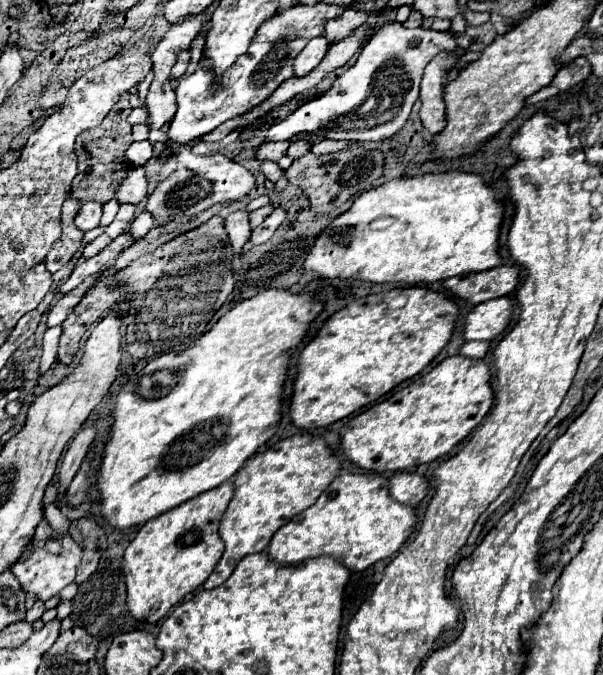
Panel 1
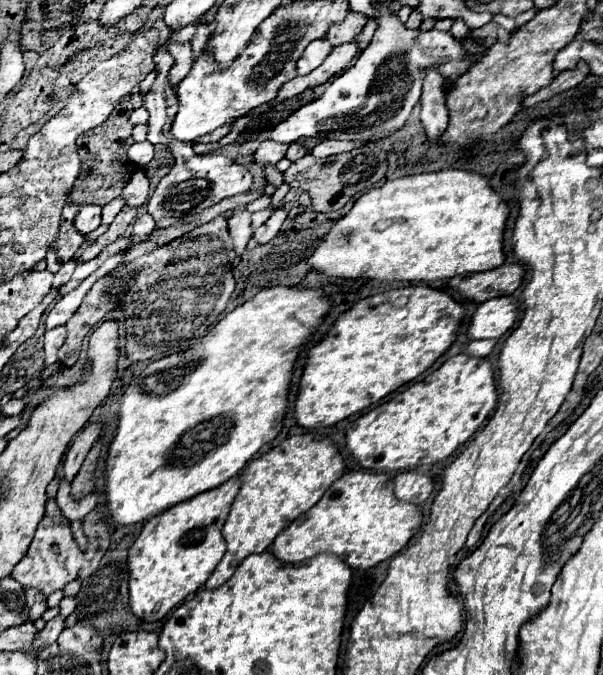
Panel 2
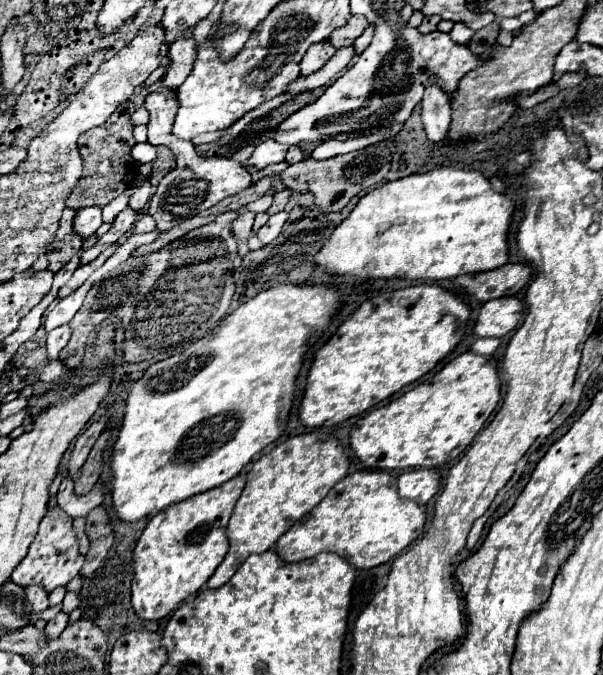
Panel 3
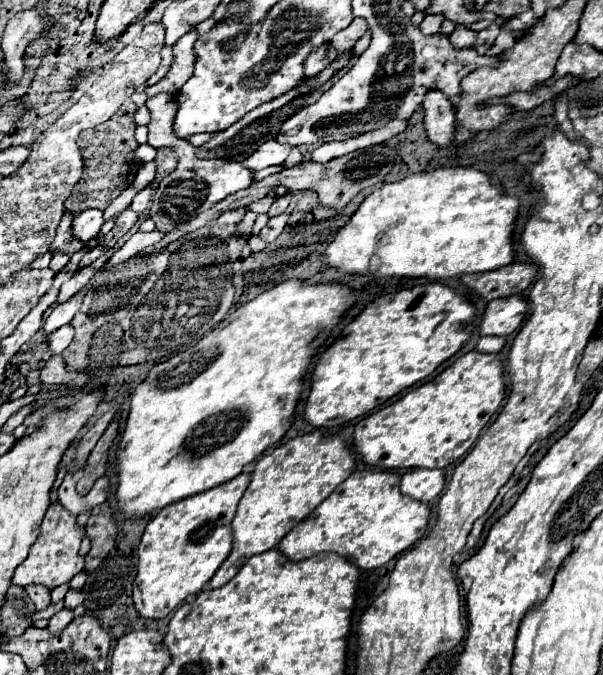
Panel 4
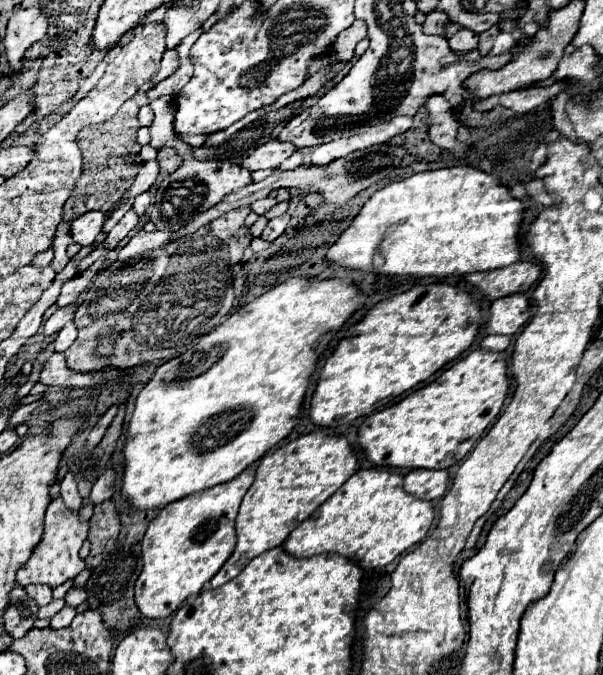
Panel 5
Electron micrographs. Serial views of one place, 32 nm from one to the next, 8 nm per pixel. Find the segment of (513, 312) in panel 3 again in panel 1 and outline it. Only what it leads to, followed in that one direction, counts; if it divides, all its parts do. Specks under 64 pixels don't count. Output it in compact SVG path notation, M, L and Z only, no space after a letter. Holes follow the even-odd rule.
M492 298L476 304L464 318L464 340L492 340L496 338L510 322L512 300Z

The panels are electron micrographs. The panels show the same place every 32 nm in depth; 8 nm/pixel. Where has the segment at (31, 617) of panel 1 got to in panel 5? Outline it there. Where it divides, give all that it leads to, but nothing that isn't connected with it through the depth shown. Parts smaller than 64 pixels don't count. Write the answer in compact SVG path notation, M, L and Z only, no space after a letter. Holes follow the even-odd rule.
M30 584L26 586L26 592L32 596L32 600L36 600L38 608L46 606L52 600L52 588L50 586L42 586L42 584Z

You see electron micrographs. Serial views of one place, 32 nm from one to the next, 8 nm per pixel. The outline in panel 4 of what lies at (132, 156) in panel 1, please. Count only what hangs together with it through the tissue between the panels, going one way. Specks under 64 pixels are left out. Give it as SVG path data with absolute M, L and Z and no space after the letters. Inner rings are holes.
M150 144L139 145L138 150L136 150L136 158L140 162L150 162L155 159L156 154L156 149L150 146Z

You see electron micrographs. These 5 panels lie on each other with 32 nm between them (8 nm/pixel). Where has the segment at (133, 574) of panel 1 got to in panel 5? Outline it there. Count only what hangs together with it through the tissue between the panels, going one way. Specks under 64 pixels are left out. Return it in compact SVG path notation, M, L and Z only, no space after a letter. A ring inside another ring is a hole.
M256 466L248 468L228 484L204 490L198 496L168 504L148 524L142 540L142 570L136 580L134 600L146 618L166 618L192 594L200 594L202 586L222 568L236 544L234 518L248 486L254 480Z

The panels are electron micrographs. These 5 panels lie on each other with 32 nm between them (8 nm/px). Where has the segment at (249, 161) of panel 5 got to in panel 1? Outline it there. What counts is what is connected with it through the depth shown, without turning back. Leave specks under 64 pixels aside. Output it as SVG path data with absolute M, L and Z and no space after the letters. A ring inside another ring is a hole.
M264 142L258 148L256 158L258 160L274 160L274 162L278 162L286 154L288 146L290 146L290 142Z

